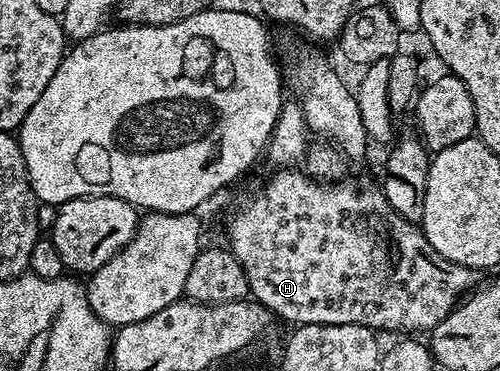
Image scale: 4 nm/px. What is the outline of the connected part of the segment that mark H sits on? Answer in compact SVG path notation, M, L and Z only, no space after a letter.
M277 170L273 177L234 214L229 220L229 241L227 241L228 247L233 253L233 257L239 262L239 266L243 266L243 274L247 274L247 282L249 283L249 296L256 300L258 304L262 304L264 308L269 309L270 313L274 317L282 316L285 320L290 320L290 325L300 326L302 324L358 324L359 326L367 326L376 330L378 333L384 334L384 332L401 332L397 334L421 334L417 332L428 333L436 324L443 322L443 318L447 318L447 314L451 314L453 309L457 307L459 301L466 294L472 293L474 289L478 287L479 276L478 269L475 268L464 268L459 266L455 262L451 262L447 258L443 258L443 254L439 254L439 250L435 250L435 246L431 246L431 242L427 242L424 232L421 231L420 227L414 221L403 218L402 216L396 216L391 210L391 206L387 202L387 198L381 192L380 187L373 186L373 188L360 188L357 184L345 184L346 182L329 182L321 183L316 180L309 179L305 175L304 171L301 170Z

